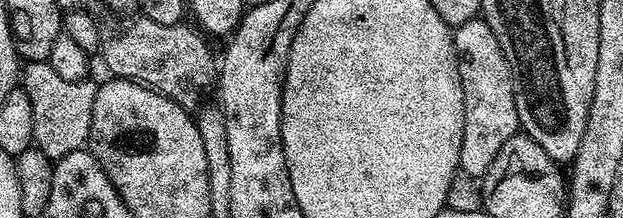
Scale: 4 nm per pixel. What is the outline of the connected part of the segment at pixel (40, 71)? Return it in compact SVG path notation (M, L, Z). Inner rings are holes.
M36 61L26 62L23 65L20 86L26 90L26 96L30 99L30 108L33 111L34 134L32 139L35 147L43 150L43 153L55 162L66 154L81 151L87 145L90 118L93 117L93 104L96 97L97 85L95 83L90 83L90 80L81 82L63 80L49 61Z

